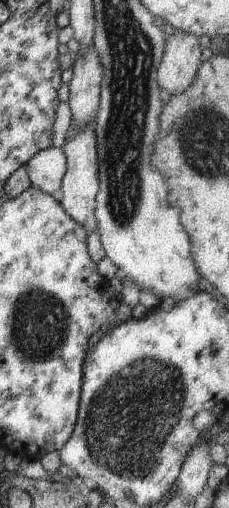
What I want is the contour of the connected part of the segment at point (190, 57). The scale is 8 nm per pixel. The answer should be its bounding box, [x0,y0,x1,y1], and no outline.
[157,29,201,95]

